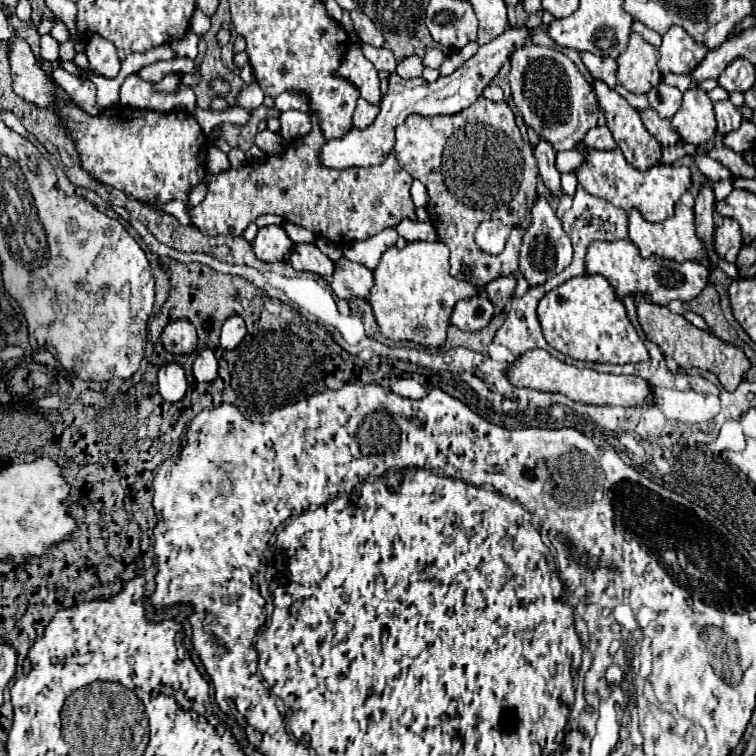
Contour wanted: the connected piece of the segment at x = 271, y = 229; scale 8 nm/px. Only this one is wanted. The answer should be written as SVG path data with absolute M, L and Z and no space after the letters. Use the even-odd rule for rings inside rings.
M265 226L259 228L257 238L253 242L253 250L259 260L263 262L281 262L287 260L287 256L293 250L293 242L285 234L281 226Z

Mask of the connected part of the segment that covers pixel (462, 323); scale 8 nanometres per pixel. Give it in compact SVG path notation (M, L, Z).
M475 296L467 302L459 302L453 310L451 324L455 324L461 330L477 332L483 326L487 326L493 318L493 304L487 296Z

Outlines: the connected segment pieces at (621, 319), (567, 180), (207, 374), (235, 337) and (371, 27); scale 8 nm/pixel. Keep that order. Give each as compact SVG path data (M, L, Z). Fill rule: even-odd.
M599 274L571 278L557 286L539 302L537 314L547 344L575 360L627 364L649 358L643 340L627 318L623 302L617 298L613 286Z
M563 174L563 176L561 176L561 186L563 194L573 196L578 186L577 176L575 176L575 174Z
M205 348L197 354L193 362L193 376L197 382L213 382L217 378L217 360L213 356L213 350Z
M231 316L225 320L223 328L221 328L221 348L225 350L233 350L241 344L241 340L245 338L247 328L241 316Z
M353 10L351 12L351 20L355 24L355 32L359 34L359 38L365 42L365 44L371 44L375 48L381 48L385 38L383 34L375 28L375 24L371 22L371 18L367 18L361 10Z

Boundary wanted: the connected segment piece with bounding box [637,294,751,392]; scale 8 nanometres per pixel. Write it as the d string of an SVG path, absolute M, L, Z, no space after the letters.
M641 294L641 298L639 298L637 316L639 316L639 324L643 326L643 332L647 334L647 338L651 342L655 342L663 350L665 356L671 356L679 368L711 370L717 374L719 382L729 392L733 392L739 386L745 372L751 368L751 362L747 360L747 356L743 354L741 348L731 346L717 336L691 336L691 330L685 330L685 326L675 324L675 314L669 308L653 304L651 298L645 294Z

